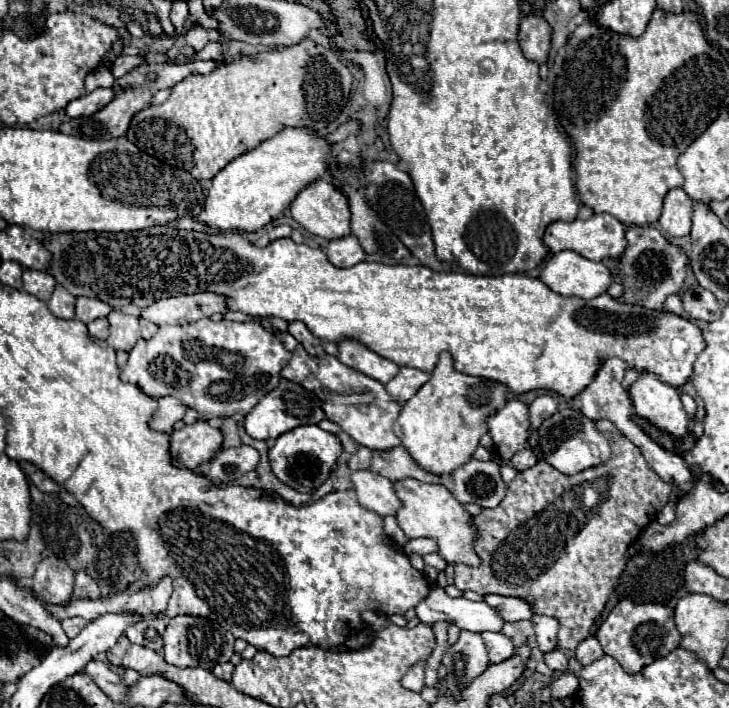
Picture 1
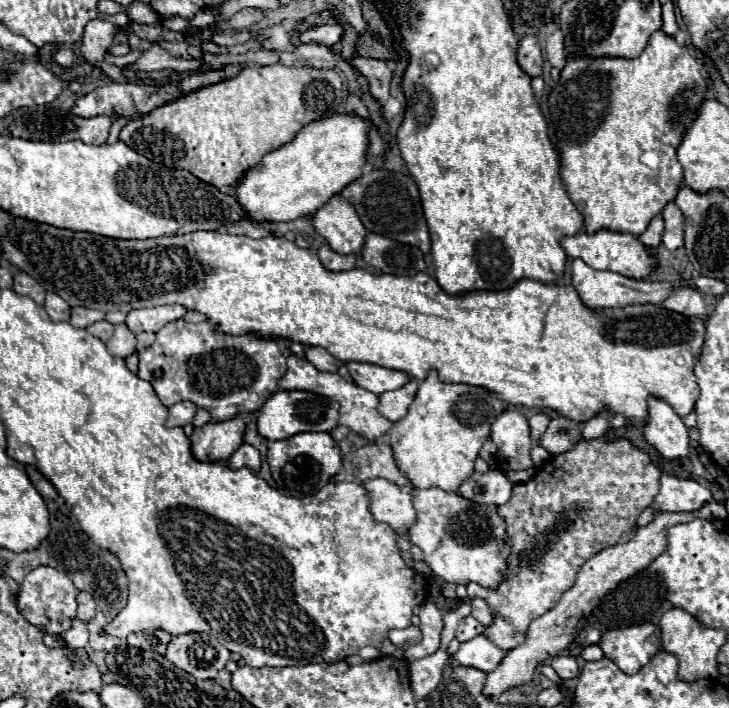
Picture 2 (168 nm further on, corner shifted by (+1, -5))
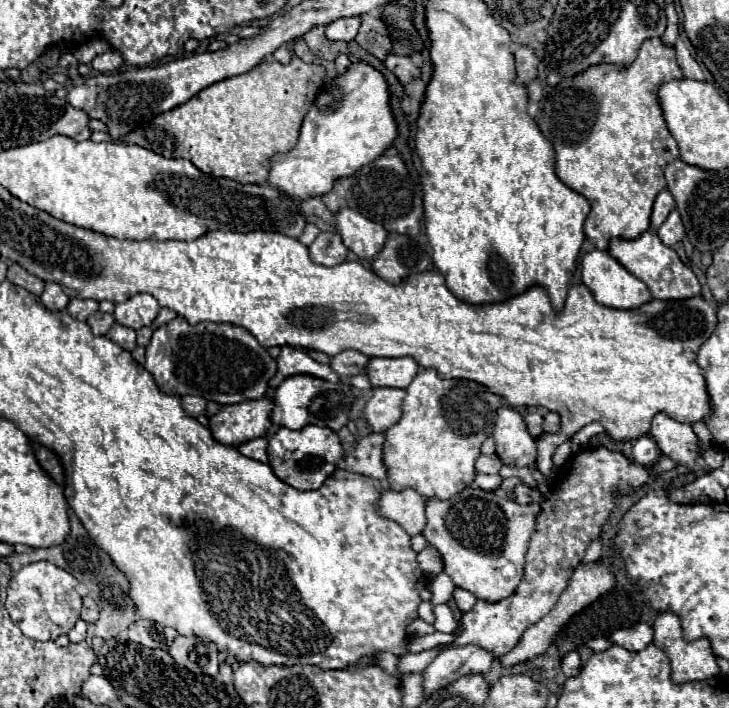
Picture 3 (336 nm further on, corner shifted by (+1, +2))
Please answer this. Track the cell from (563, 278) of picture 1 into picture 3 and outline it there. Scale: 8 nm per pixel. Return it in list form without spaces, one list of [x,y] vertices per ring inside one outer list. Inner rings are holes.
[[[592,250],[582,258],[582,280],[584,284],[594,292],[596,302],[610,306],[610,308],[620,308],[620,310],[634,310],[646,302],[652,300],[652,294],[648,286],[632,276],[616,258],[612,258],[608,252]]]

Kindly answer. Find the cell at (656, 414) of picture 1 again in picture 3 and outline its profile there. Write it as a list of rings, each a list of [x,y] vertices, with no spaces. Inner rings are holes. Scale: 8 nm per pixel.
[[[660,412],[652,420],[650,436],[658,444],[660,452],[672,458],[676,464],[692,468],[698,458],[698,438],[690,424],[682,424],[668,414]]]

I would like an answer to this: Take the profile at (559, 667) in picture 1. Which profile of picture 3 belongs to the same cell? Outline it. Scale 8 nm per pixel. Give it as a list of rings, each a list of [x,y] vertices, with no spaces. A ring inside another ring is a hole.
[[[570,652],[570,654],[564,656],[564,660],[562,660],[562,670],[564,670],[564,674],[566,674],[568,678],[570,678],[570,676],[578,676],[580,666],[582,666],[582,662],[580,662],[580,654],[578,654],[578,652]]]

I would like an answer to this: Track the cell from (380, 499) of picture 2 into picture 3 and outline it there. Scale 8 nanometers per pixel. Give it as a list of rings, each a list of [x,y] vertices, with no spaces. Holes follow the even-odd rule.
[[[408,488],[402,492],[384,490],[380,498],[380,514],[398,522],[410,536],[422,534],[426,526],[426,498],[422,498],[416,490]]]

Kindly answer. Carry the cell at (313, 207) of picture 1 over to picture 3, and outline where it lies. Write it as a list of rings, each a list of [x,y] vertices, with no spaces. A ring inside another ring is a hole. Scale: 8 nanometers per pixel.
[[[342,208],[338,212],[336,228],[344,240],[344,246],[364,260],[374,260],[388,238],[382,224],[364,218],[360,212],[352,212],[352,208]]]

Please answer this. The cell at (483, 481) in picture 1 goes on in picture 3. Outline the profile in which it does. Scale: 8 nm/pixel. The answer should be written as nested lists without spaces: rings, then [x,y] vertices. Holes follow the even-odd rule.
[[[476,474],[476,486],[480,486],[480,488],[484,488],[484,490],[496,490],[496,488],[500,488],[500,484],[502,484],[502,478],[498,476],[498,474],[494,474],[494,476],[488,476],[488,474]]]

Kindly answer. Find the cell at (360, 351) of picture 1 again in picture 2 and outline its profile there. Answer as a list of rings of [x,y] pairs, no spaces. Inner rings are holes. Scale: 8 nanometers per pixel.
[[[348,361],[346,363],[352,379],[356,385],[380,395],[384,391],[392,391],[392,389],[400,389],[410,377],[404,371],[394,371],[394,369],[386,369],[386,367],[376,367],[372,363],[356,363],[356,361]]]

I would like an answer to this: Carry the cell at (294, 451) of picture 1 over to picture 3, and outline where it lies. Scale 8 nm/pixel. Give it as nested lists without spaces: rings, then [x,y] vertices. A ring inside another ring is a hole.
[[[308,424],[300,430],[290,430],[282,426],[268,442],[268,456],[272,470],[280,480],[298,490],[316,490],[328,476],[332,476],[342,460],[342,446],[338,434],[330,428]]]

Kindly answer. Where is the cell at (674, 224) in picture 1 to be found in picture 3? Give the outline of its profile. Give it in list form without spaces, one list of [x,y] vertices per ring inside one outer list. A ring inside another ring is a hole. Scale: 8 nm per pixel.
[[[672,210],[670,216],[666,218],[666,222],[656,230],[656,234],[660,236],[660,240],[666,244],[666,246],[674,246],[676,242],[680,242],[684,238],[684,226],[682,226],[682,220],[680,220],[680,214],[678,210]]]

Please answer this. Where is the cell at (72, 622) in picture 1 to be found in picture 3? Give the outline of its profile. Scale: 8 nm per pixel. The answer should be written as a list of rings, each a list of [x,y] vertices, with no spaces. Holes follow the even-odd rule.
[[[78,620],[78,622],[76,622],[76,626],[68,632],[70,642],[82,642],[82,640],[86,638],[86,628],[88,628],[88,624],[86,624],[84,620]]]

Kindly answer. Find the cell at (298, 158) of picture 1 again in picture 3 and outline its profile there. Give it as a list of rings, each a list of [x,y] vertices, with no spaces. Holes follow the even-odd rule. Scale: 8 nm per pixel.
[[[360,60],[360,62],[350,64],[344,74],[338,74],[336,78],[326,82],[322,90],[330,90],[330,92],[320,92],[316,96],[314,106],[308,110],[308,114],[302,122],[300,138],[298,138],[298,144],[294,146],[294,150],[290,150],[286,154],[276,154],[272,158],[270,180],[268,180],[270,186],[280,188],[280,192],[288,192],[292,198],[298,198],[298,200],[306,200],[310,196],[316,196],[316,194],[322,196],[324,192],[330,192],[332,184],[338,178],[352,176],[364,164],[370,164],[372,160],[376,160],[376,156],[382,156],[392,146],[392,142],[398,134],[398,124],[396,124],[396,118],[390,108],[388,82],[386,82],[384,74],[380,70],[376,70],[374,66],[370,66],[368,62]]]

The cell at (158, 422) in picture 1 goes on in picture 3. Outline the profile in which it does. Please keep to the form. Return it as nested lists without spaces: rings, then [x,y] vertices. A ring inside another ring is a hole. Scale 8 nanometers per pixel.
[[[184,396],[182,398],[182,408],[188,412],[188,416],[200,416],[206,410],[206,400],[202,396]]]

